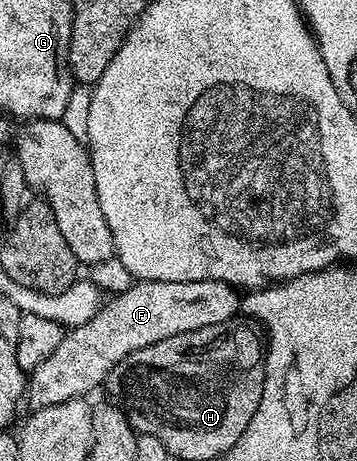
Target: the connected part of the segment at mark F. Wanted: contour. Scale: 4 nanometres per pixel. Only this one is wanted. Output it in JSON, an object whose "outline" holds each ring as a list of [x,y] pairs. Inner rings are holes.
{"outline":[[[134,281],[131,284],[115,299],[109,298],[92,321],[69,328],[60,345],[29,372],[24,399],[31,403],[31,408],[60,405],[60,401],[89,396],[89,391],[97,387],[99,390],[111,369],[124,361],[124,357],[136,353],[136,349],[156,345],[164,337],[204,329],[204,325],[220,325],[220,321],[233,319],[240,311],[239,288],[224,281]]]}

